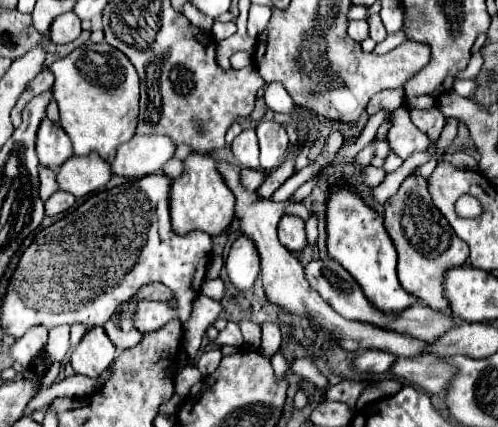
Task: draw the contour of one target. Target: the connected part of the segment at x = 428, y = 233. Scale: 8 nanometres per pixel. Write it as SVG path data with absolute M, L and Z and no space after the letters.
M410 174L402 182L400 190L386 200L384 210L386 230L398 250L398 278L402 288L414 294L432 310L454 316L452 310L448 310L450 306L444 296L444 274L450 268L466 264L468 244L456 236L452 226L448 226L448 220L432 206L426 180Z

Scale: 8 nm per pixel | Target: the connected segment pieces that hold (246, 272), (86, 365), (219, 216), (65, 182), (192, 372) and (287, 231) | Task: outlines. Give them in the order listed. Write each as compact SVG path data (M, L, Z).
M240 236L228 254L226 270L238 290L248 290L260 274L260 256L254 242L248 236Z
M96 326L88 330L82 342L74 348L70 362L76 374L98 378L112 366L114 360L116 360L116 348L112 346L106 332L100 326Z
M192 154L184 160L186 172L172 184L172 228L176 234L188 234L202 230L210 236L226 232L234 220L234 194L224 186L224 180L216 174L216 162L202 154Z
M98 154L72 156L68 162L64 162L64 166L60 166L56 174L60 190L70 192L76 198L102 192L110 176L112 176L110 166L106 166L106 162L98 158Z
M184 366L176 376L176 394L188 396L190 388L202 380L202 374L196 366Z
M284 216L278 226L280 242L292 252L302 250L306 246L306 230L304 228L306 228L306 224L298 216Z

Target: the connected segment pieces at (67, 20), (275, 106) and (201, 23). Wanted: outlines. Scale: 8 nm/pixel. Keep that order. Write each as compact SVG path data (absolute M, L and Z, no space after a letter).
M66 12L54 20L50 30L50 40L54 44L68 44L74 42L80 36L80 32L82 32L80 18L74 12Z
M270 82L270 84L266 84L264 100L266 100L266 104L268 104L274 112L290 114L290 112L294 112L294 108L296 108L294 100L290 98L290 94L286 92L286 88L284 88L280 82Z
M190 2L183 5L182 13L194 26L205 31L211 30L214 19L197 10Z

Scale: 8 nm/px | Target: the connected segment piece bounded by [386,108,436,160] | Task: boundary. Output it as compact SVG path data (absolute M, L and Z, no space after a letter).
M398 108L394 110L394 126L388 132L388 144L392 146L394 154L398 154L400 158L408 158L412 152L422 152L428 148L436 148L436 144L430 142L428 134L424 134L422 130L418 130L406 108Z

